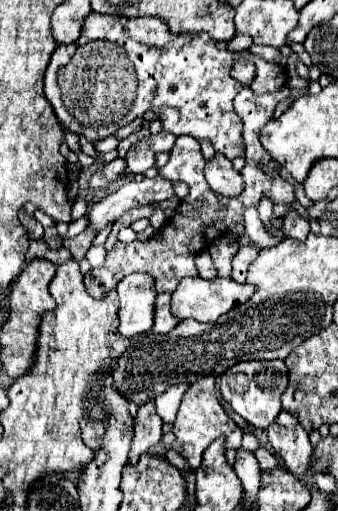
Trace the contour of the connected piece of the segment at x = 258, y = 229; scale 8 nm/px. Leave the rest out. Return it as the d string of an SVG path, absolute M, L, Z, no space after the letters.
M257 208L245 210L243 214L245 214L245 218L243 218L243 222L245 222L245 234L247 234L249 240L251 240L253 244L257 244L259 248L263 248L263 246L275 246L275 244L279 244L279 242L282 242L286 238L282 230L276 237L269 236L269 234L265 232L263 222L261 222L261 218L259 218L259 214L257 214Z

